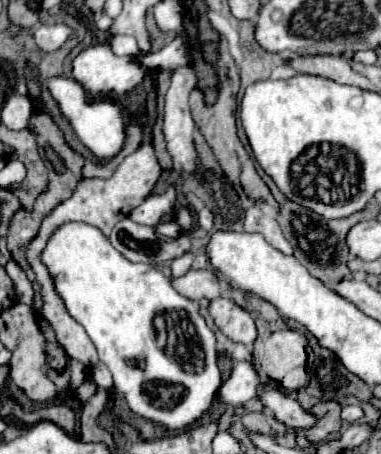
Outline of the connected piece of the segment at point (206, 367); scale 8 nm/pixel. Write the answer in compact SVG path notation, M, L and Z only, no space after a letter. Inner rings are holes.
M66 222L54 230L54 234L48 238L48 244L44 246L40 254L42 264L48 268L58 296L64 300L68 314L86 330L90 340L94 342L100 362L108 366L114 378L114 388L124 394L130 410L142 418L148 418L152 422L160 422L170 430L184 428L192 422L196 422L214 402L214 396L222 384L220 370L216 366L216 338L214 332L206 326L206 320L198 312L198 304L190 298L182 296L174 290L170 278L166 278L158 268L152 264L140 264L126 260L104 236L104 232L92 224L86 222ZM170 310L184 310L194 324L196 342L194 350L180 350L180 358L168 356L162 348L156 344L156 330L152 326L152 318L158 312L170 312ZM138 360L144 360L144 368L138 366Z

